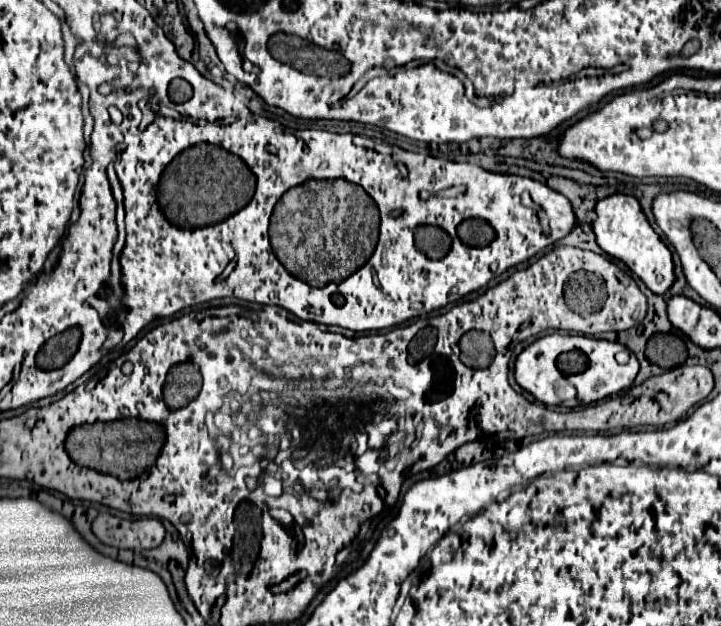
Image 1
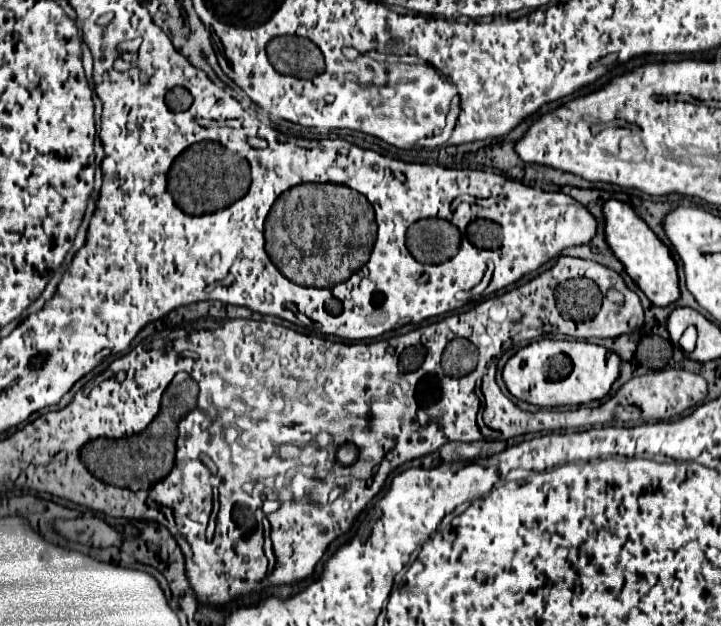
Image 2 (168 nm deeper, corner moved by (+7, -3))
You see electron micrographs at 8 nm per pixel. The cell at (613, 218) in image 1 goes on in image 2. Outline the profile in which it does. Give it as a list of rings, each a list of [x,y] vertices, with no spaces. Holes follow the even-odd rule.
[[[607,200],[603,204],[603,218],[605,218],[605,242],[615,254],[615,258],[623,266],[627,266],[627,274],[633,278],[633,282],[655,306],[673,304],[679,298],[679,278],[669,248],[653,234],[653,230],[633,212],[633,208],[627,202]]]

